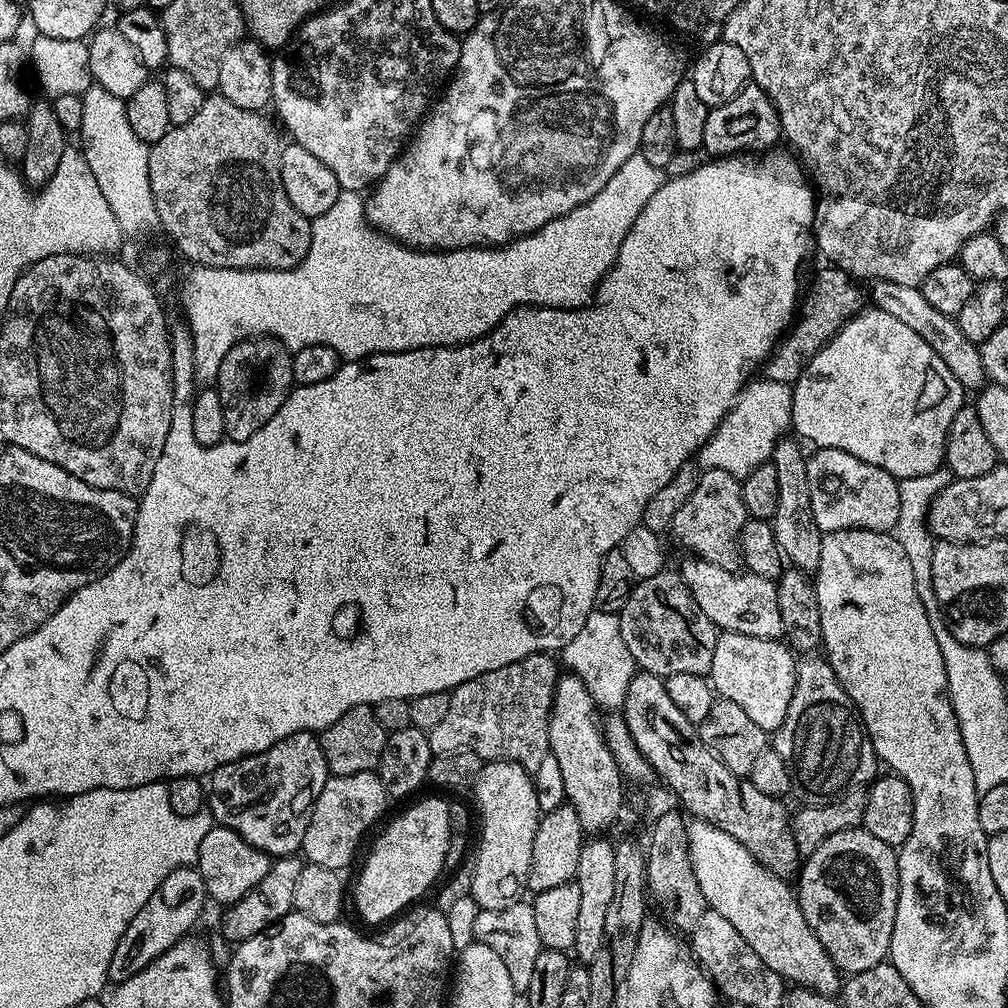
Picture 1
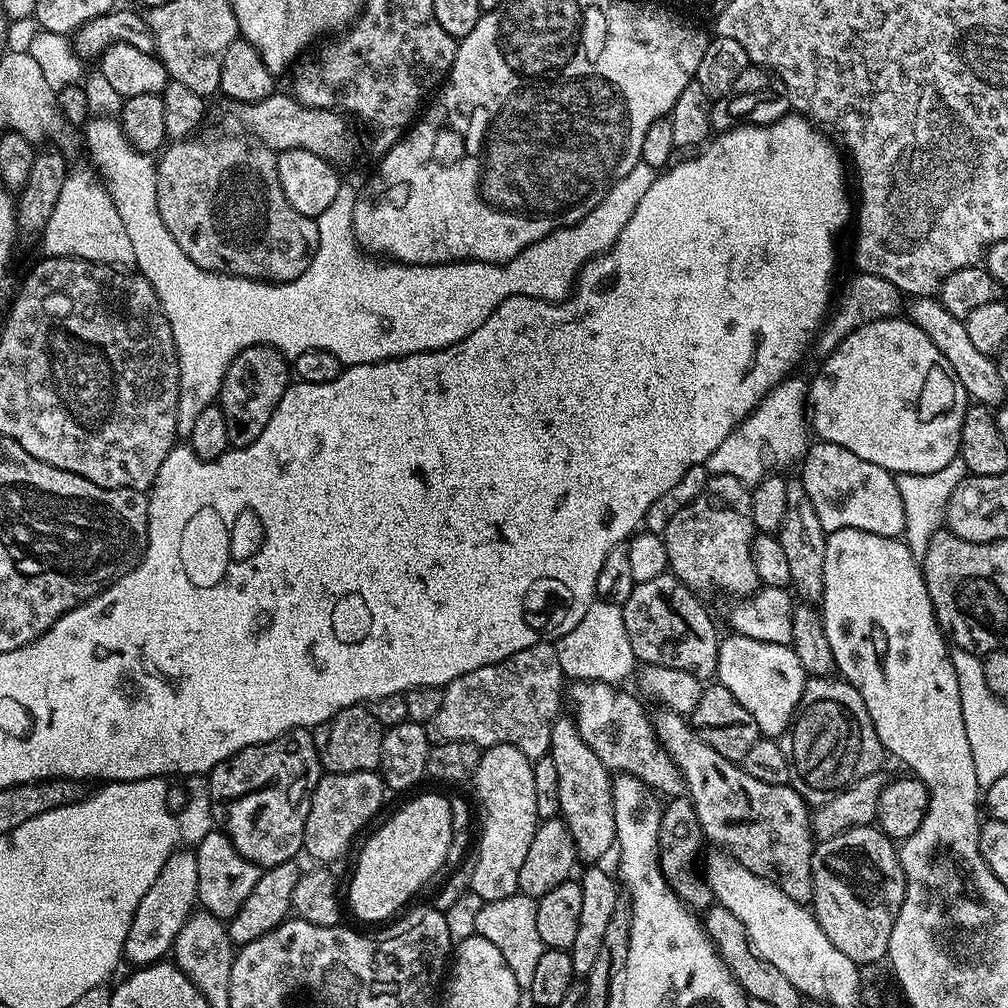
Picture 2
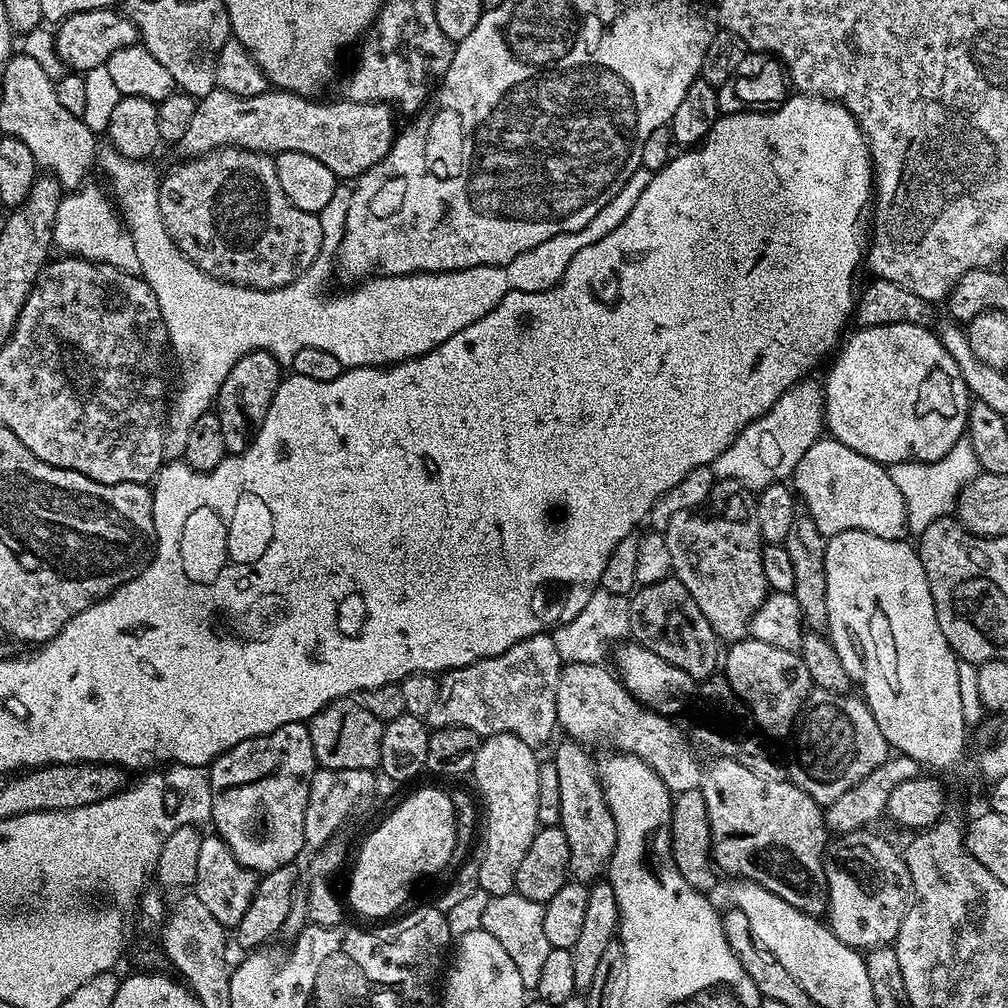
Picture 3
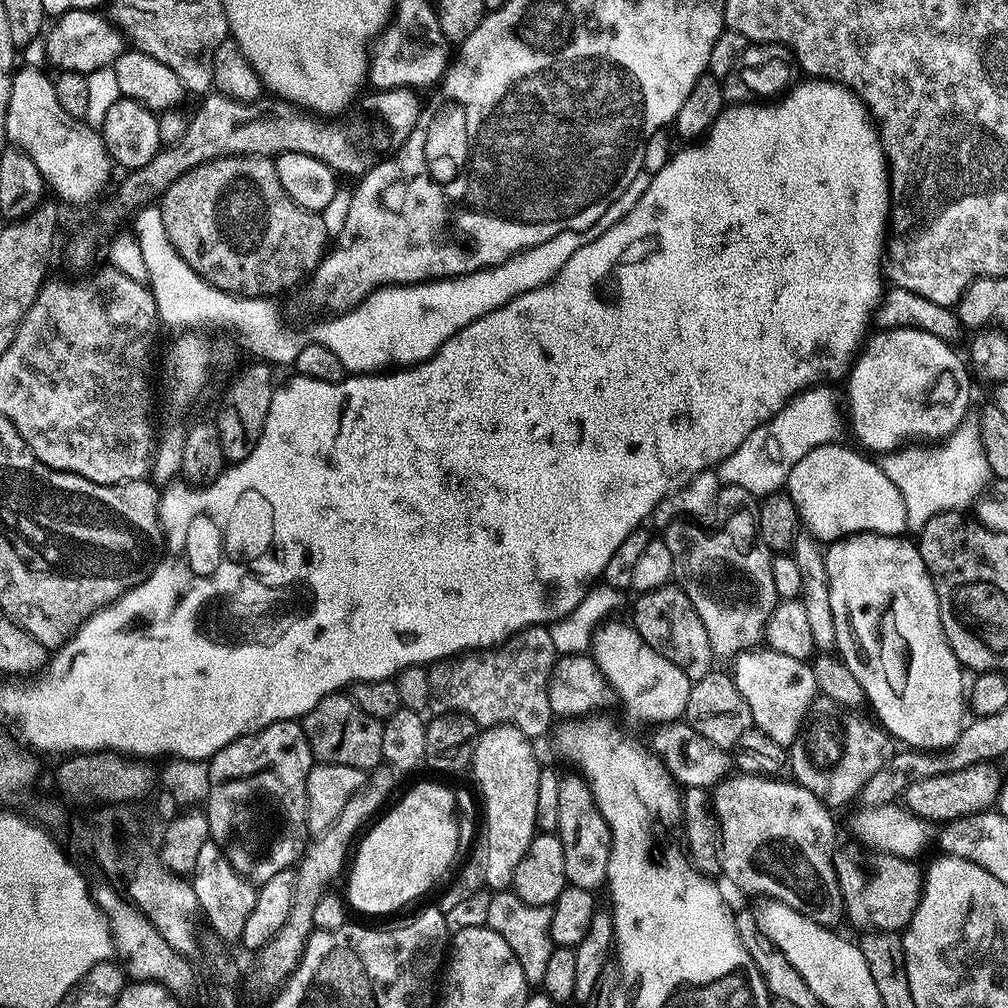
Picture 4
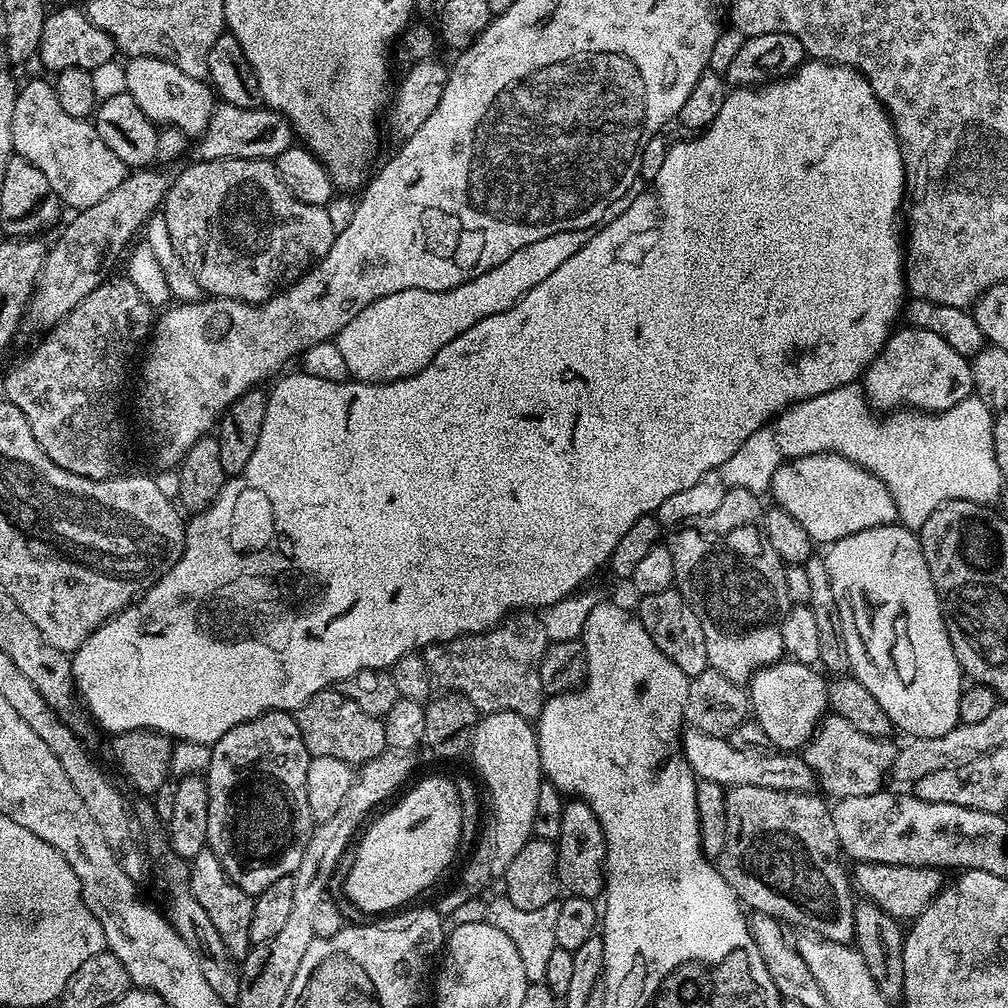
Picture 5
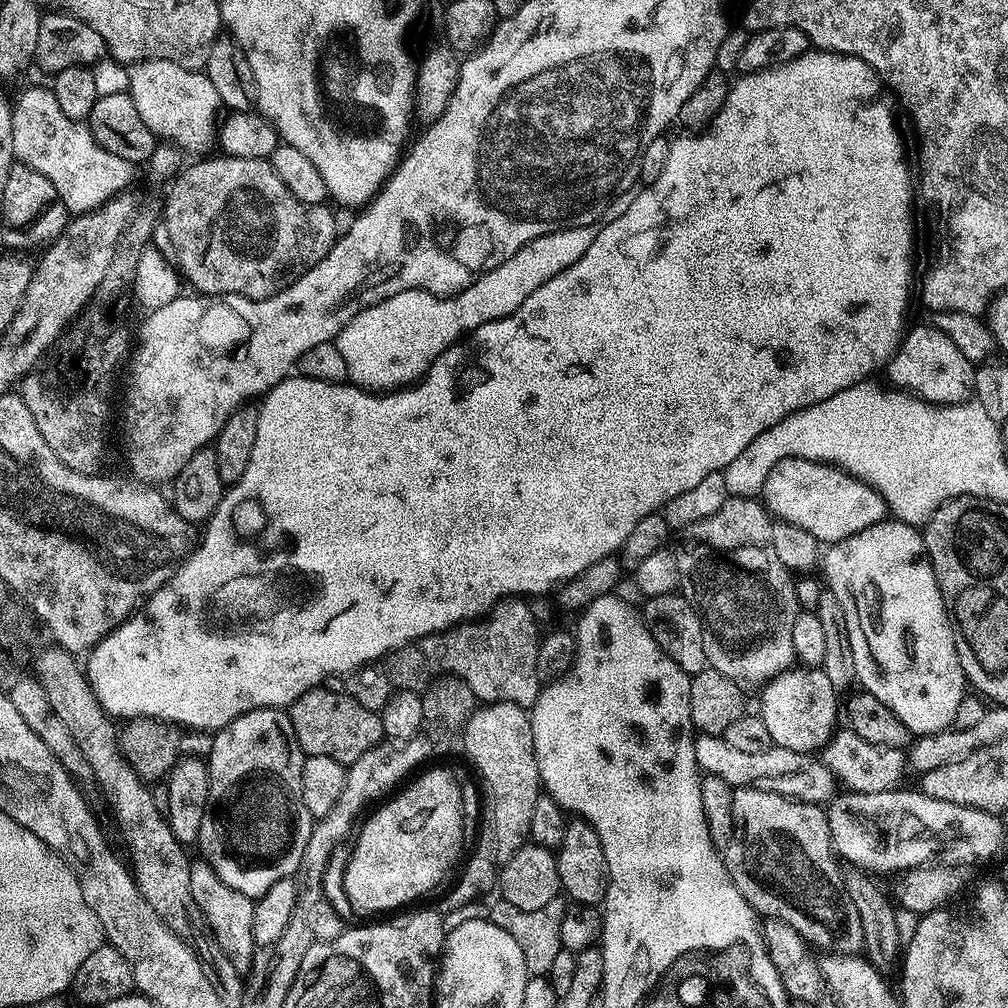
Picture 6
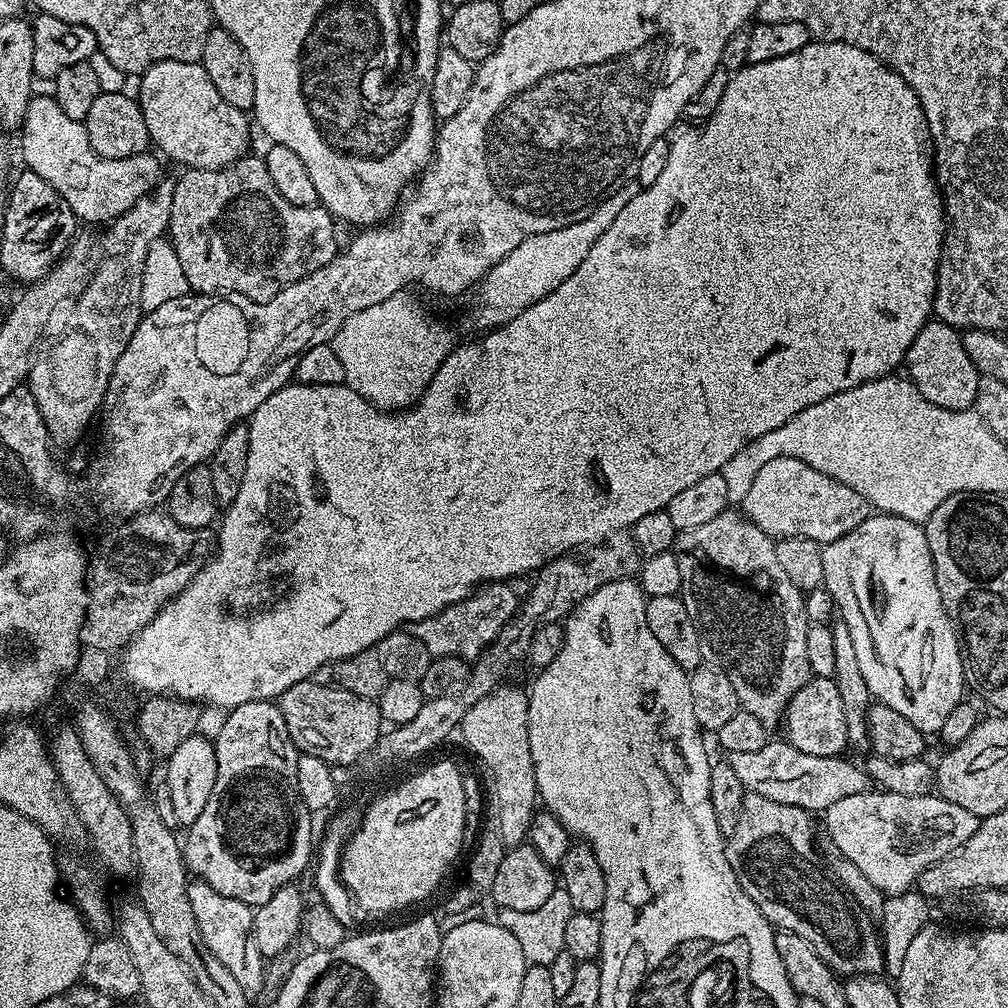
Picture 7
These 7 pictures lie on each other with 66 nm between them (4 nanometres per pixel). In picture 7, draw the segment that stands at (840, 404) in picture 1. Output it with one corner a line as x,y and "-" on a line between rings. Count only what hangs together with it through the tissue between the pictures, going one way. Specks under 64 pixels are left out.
933,318
926,326
922,326
918,338
904,356
904,364
912,383
927,400
934,402
934,406
967,412
975,405
982,377
974,362
970,362
970,354
964,349
963,335
949,324

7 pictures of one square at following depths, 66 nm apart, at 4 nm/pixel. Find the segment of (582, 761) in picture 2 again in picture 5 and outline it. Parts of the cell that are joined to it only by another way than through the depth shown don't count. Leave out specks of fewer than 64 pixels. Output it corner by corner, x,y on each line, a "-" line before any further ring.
569,799
563,805
561,834
554,841
558,858
558,878
567,895
595,901
604,891
606,842
596,815
585,800

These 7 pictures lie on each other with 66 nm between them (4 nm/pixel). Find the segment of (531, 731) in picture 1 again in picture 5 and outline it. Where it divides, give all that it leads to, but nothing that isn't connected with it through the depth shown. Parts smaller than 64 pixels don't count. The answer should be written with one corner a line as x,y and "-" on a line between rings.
516,610
503,622
486,632
459,636
443,644
431,644
422,655
434,666
434,676
441,689
461,692
474,702
477,713
513,712
536,718
546,704
540,663
550,641
539,615
532,610

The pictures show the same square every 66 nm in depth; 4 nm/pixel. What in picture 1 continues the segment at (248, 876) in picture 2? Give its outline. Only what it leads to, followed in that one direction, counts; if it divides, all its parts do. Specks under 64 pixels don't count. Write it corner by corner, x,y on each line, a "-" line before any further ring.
212,826
205,831
202,842
198,845
198,858
195,867
199,868
202,874
205,893
212,896
220,903
220,906
227,906
238,902
266,878
270,870
273,857
267,856
262,850
250,846
246,838
239,836
234,830
223,826

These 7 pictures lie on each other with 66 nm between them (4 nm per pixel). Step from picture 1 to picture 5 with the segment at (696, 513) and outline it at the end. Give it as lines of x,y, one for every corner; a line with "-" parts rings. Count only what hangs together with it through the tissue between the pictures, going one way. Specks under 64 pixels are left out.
729,488
726,498
722,498
722,506
718,506
718,510
714,510
714,514
673,531
671,533
672,541
668,540
666,544
673,556
675,587
691,604
694,614
698,614
698,622
702,622
702,638
706,638
706,658
709,668
726,674
726,678
730,678
730,682
741,686
747,685
751,681
752,675
760,668
766,668
769,664
777,663
785,655
782,626
789,610
794,607
790,594
786,590
786,574
784,573
786,565
783,560
778,558
778,554
774,554
774,546
770,546
770,542
764,537
760,500
761,497
750,490

